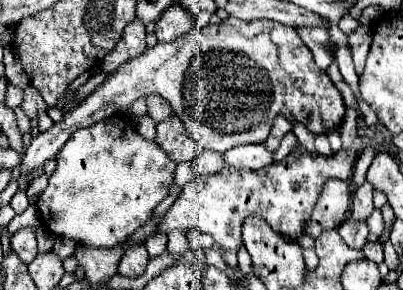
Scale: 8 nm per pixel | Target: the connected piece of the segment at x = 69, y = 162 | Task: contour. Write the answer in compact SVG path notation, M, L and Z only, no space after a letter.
M117 115L75 131L57 155L57 169L37 199L43 223L55 235L95 249L115 247L143 227L153 209L169 195L175 161L155 143L143 139Z

